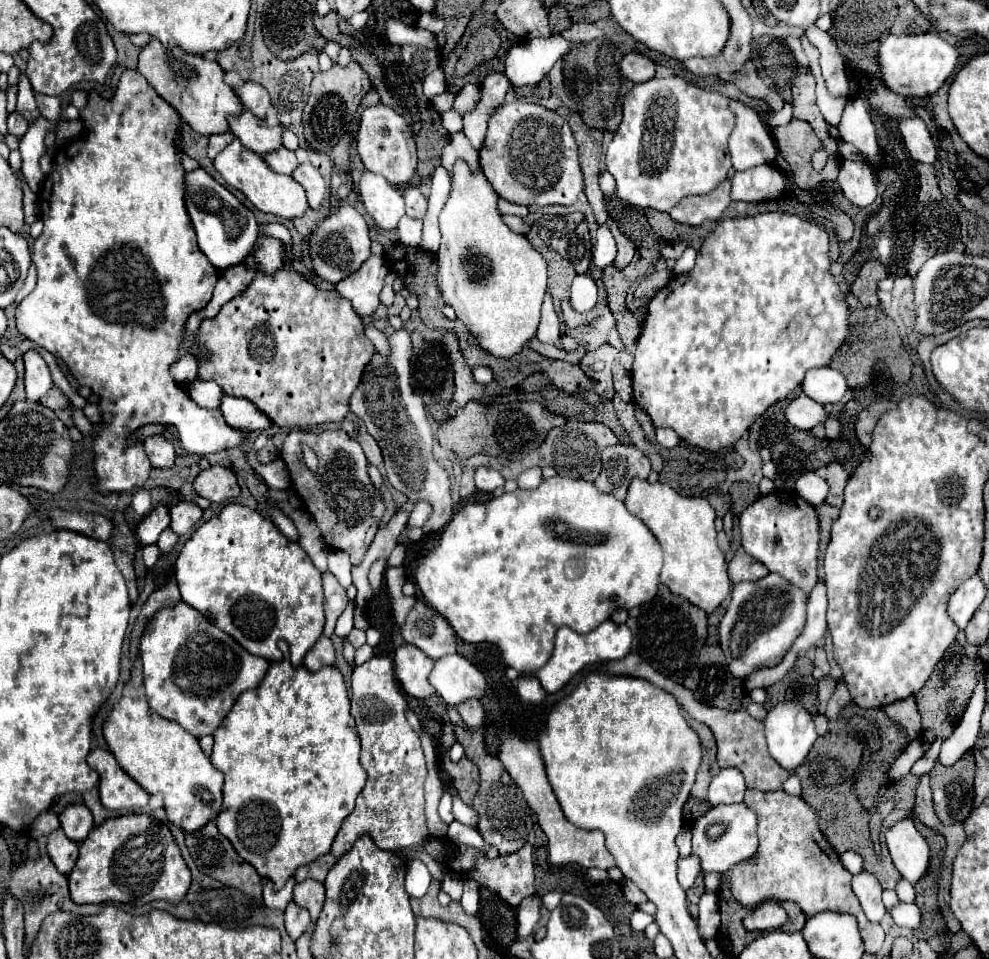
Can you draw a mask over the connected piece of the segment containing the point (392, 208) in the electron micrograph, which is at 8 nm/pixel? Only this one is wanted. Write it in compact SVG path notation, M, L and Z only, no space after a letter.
M365 171L359 181L359 201L365 213L381 227L395 229L397 221L405 215L403 195L387 183L381 175Z

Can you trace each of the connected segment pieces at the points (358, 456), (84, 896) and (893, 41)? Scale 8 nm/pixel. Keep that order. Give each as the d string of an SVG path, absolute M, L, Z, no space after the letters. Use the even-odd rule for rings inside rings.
M343 429L321 433L291 431L281 447L281 459L291 475L291 489L301 497L305 511L311 513L321 529L329 549L341 549L351 555L351 563L359 565L379 529L385 513L385 501L367 473L367 459L361 445ZM303 445L309 445L319 457L319 469L313 473L303 461Z
M119 815L91 829L91 835L79 845L79 859L69 875L69 891L73 903L131 903L135 907L163 899L179 903L185 899L191 885L191 871L185 865L181 851L165 823L149 815Z
M937 33L889 35L877 49L877 61L881 67L881 79L885 87L903 97L933 95L953 73L957 57L959 57L957 49L945 39L941 39Z

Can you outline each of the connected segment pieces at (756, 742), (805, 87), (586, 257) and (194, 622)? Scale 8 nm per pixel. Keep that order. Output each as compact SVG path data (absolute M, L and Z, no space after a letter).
M629 653L627 659L621 661L611 661L611 663L599 663L599 673L605 675L633 675L633 677L641 677L647 679L651 683L655 683L657 687L673 693L679 701L679 705L695 719L701 721L705 725L709 725L715 733L717 739L717 759L719 759L719 767L737 767L743 775L745 775L745 783L747 787L759 789L759 791L777 791L783 789L783 783L793 775L789 769L781 767L775 759L771 759L769 751L767 751L767 743L765 743L765 733L763 733L763 723L753 719L747 711L725 711L725 709L715 709L715 707L707 707L703 703L699 703L691 691L687 691L683 685L663 677L659 671L655 671L649 663L641 661L637 653Z
M811 73L797 75L793 79L791 89L793 89L793 117L805 119L815 129L817 137L825 147L825 151L817 151L813 155L813 167L821 169L827 157L837 151L837 137L833 137L831 125L823 119L823 115L815 105L815 77Z
M581 221L569 235L551 239L549 245L571 265L577 273L585 273L591 265L591 239L589 239L589 225L587 221Z
M183 601L161 607L153 615L143 631L139 653L149 709L163 719L179 723L197 739L213 735L239 695L255 689L269 669L267 659L249 653Z

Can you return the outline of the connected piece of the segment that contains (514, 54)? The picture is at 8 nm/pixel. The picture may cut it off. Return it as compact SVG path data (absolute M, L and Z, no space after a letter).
M551 35L547 39L527 39L519 45L513 45L505 55L505 73L511 81L511 89L523 87L523 85L537 85L551 71L555 61L559 61L563 53L571 47L577 47L577 45L571 45L561 35Z

